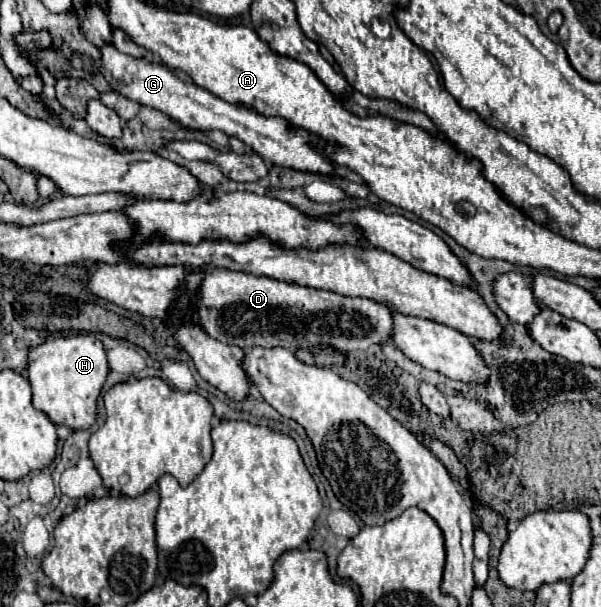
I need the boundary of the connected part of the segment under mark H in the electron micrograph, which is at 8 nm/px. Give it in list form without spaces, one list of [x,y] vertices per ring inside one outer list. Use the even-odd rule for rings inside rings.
[[[73,334],[43,342],[31,348],[27,372],[33,388],[33,406],[43,410],[51,422],[73,430],[87,430],[95,424],[97,398],[109,374],[107,354],[99,338],[93,334]]]

